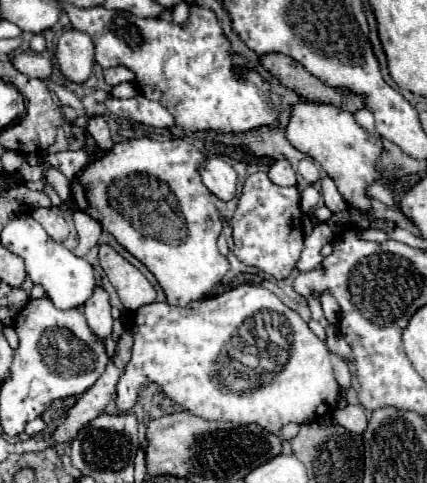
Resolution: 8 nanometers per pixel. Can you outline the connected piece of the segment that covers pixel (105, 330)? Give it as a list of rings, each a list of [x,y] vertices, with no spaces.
[[[96,286],[94,296],[82,308],[90,330],[100,338],[106,340],[112,334],[112,316],[110,316],[110,298],[102,286]]]

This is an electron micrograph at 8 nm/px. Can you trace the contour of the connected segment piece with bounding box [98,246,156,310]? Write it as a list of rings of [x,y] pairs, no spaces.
[[[100,246],[98,258],[110,284],[116,288],[124,308],[138,310],[140,306],[152,304],[156,300],[156,290],[146,280],[146,276],[130,262],[126,262],[118,252],[114,252],[112,246]]]

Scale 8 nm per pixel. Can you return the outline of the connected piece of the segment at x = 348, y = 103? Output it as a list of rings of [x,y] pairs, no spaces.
[[[264,54],[262,64],[266,70],[270,70],[280,82],[294,92],[298,92],[308,102],[320,102],[320,104],[334,104],[342,110],[356,112],[360,108],[366,108],[366,102],[360,94],[344,92],[340,88],[326,86],[320,78],[314,78],[300,62],[292,60],[284,54]]]

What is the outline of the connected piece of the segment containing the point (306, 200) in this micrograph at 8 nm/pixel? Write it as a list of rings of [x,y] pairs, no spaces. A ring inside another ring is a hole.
[[[312,185],[305,188],[301,193],[300,206],[303,213],[310,212],[320,199],[319,191]]]

